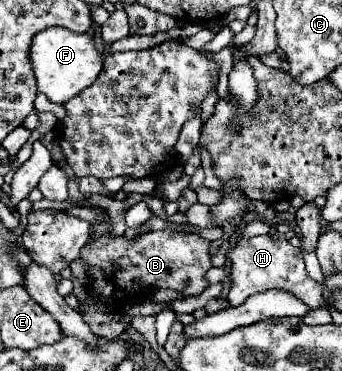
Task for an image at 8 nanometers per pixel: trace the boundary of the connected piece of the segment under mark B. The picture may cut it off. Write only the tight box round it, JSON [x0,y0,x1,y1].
[77,219,213,339]

